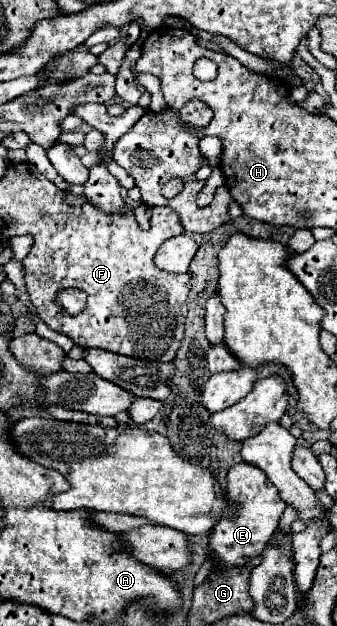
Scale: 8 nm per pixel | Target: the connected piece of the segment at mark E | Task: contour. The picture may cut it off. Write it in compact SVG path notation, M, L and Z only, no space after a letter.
M246 461L236 463L228 471L228 495L232 495L228 499L238 507L232 515L224 515L224 519L212 529L210 553L222 563L222 567L242 567L248 557L258 557L262 553L278 527L286 503L280 499L276 487L268 483L266 473Z

